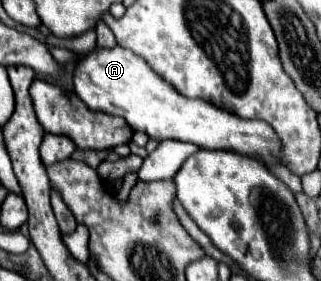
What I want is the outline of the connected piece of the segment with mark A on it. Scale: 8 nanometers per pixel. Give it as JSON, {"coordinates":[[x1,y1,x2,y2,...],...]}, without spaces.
{"coordinates":[[115,46,115,48,93,48,89,54,83,54,73,70,73,88,77,96,91,108,91,110,101,110,113,116,123,116,127,124,137,132,145,132,149,138,155,140,183,140,183,142,193,142,199,148,205,150,235,150,239,154,247,156,263,156,265,162,277,164,277,154,279,154,279,142,277,140,261,140,263,132,273,132,265,122,261,120,243,120,237,118,235,114,229,114,221,108,215,108,213,104,205,100,191,100,185,98,183,94,177,94,169,84,165,84,163,78,157,78,153,70,149,70,149,64,143,58,137,58,137,54]]}

